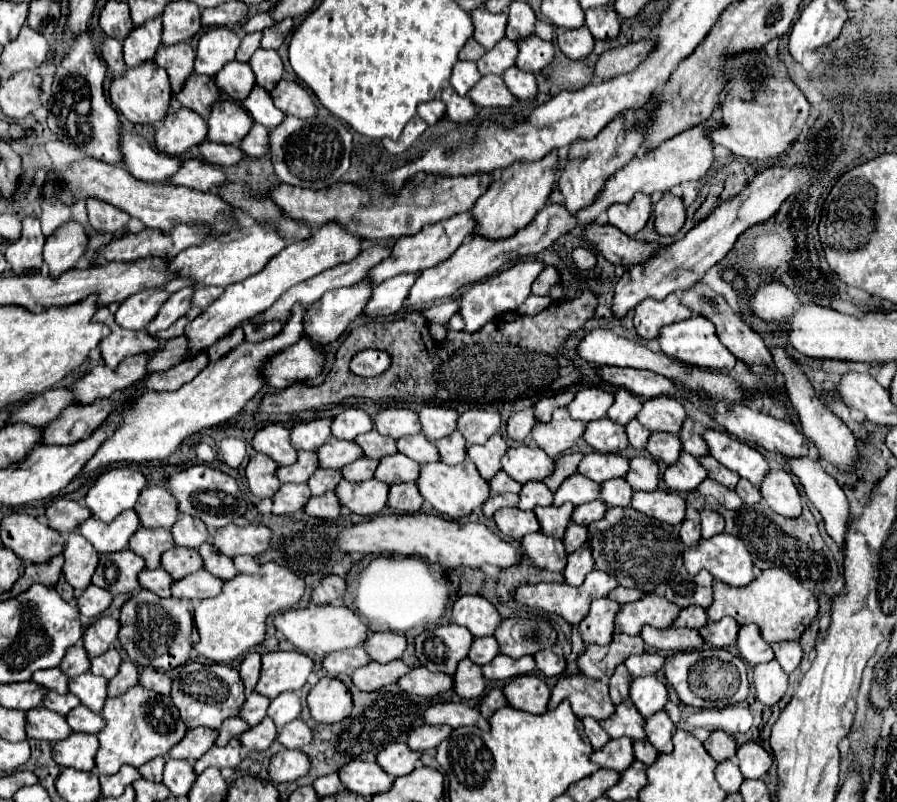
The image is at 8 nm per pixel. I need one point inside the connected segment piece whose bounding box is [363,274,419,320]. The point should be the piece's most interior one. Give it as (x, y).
(387, 299)

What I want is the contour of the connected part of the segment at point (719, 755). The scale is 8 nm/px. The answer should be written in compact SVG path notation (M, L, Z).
M715 730L711 732L709 740L705 742L705 748L709 750L709 754L717 760L717 762L725 762L729 758L735 756L737 752L737 742L733 736L725 734L723 730Z

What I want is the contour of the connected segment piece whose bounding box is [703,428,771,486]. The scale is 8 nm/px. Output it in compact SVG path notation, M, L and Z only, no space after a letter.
M705 430L703 438L709 446L713 458L717 458L723 466L737 472L741 478L747 478L755 486L763 482L763 478L771 472L769 462L765 456L753 446L747 446L723 430Z

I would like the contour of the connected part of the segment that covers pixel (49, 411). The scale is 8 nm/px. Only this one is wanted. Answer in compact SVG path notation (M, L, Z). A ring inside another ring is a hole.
M51 388L37 398L25 402L11 414L11 422L29 422L33 426L49 426L59 414L75 404L75 394L69 388Z

